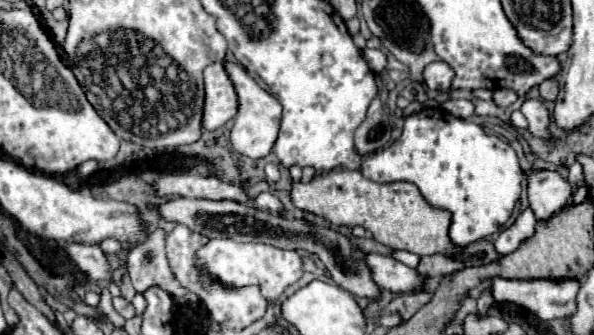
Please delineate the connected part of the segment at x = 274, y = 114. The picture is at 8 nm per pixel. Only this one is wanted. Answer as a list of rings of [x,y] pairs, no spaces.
[[[224,60],[224,68],[226,68],[226,72],[228,72],[228,76],[236,88],[236,94],[238,94],[238,114],[236,114],[234,126],[232,126],[232,148],[240,154],[250,156],[250,158],[262,158],[272,150],[274,140],[278,136],[282,106],[278,104],[278,100],[272,94],[262,90],[248,76],[248,72],[242,66],[238,66],[236,62]]]

